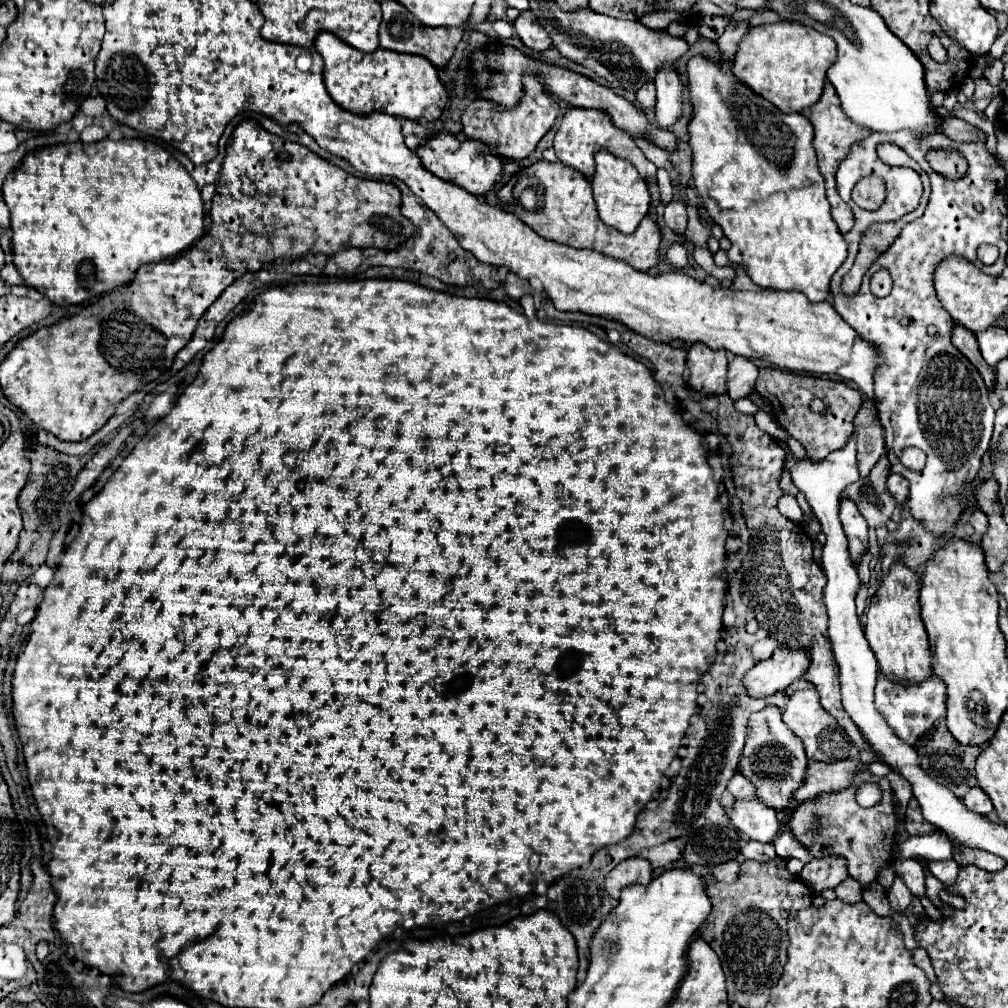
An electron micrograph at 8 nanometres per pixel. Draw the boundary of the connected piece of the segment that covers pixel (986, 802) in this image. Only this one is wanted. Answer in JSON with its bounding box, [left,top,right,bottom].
[964,786,992,816]

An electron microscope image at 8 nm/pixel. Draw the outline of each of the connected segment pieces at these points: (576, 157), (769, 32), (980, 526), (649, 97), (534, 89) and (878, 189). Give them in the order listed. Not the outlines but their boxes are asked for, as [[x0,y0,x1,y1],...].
[[554,108,658,180],[734,22,836,112],[970,510,988,534],[636,82,656,108],[464,74,558,160],[852,176,886,210]]

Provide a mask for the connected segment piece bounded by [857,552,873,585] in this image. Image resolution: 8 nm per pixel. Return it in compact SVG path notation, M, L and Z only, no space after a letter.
M867 552L862 556L862 561L857 567L858 575L860 578L861 584L868 584L870 581L870 569L869 563L872 560L873 556L867 556Z

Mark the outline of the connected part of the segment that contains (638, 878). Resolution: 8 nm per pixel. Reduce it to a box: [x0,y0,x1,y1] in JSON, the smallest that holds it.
[606,858,652,898]

